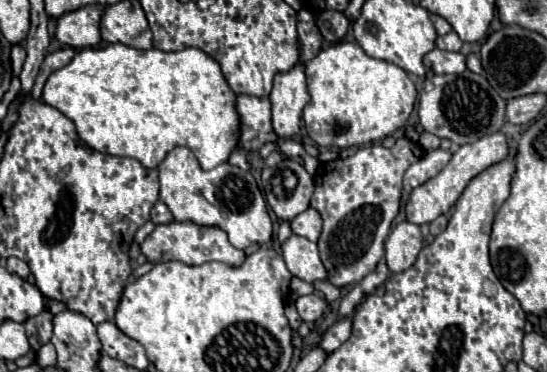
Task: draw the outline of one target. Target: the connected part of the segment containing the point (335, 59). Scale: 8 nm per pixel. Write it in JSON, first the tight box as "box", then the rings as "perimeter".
{"box":[303,41,417,147],"perimeter":[[[339,41],[321,49],[305,63],[311,101],[303,109],[303,123],[319,147],[351,147],[379,141],[407,125],[417,101],[417,89],[401,67],[369,57],[359,43]]]}

